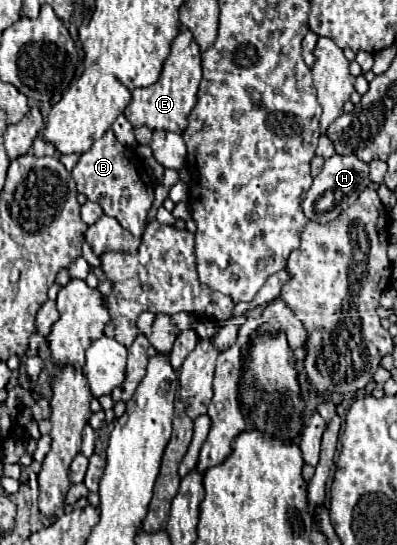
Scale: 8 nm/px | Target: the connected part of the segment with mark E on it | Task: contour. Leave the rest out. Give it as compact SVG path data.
M181 30L171 44L171 52L163 64L163 72L153 86L139 88L131 92L131 102L125 108L125 118L133 126L149 126L151 130L171 130L183 132L187 128L187 116L197 102L197 86L201 82L201 52L193 34Z

